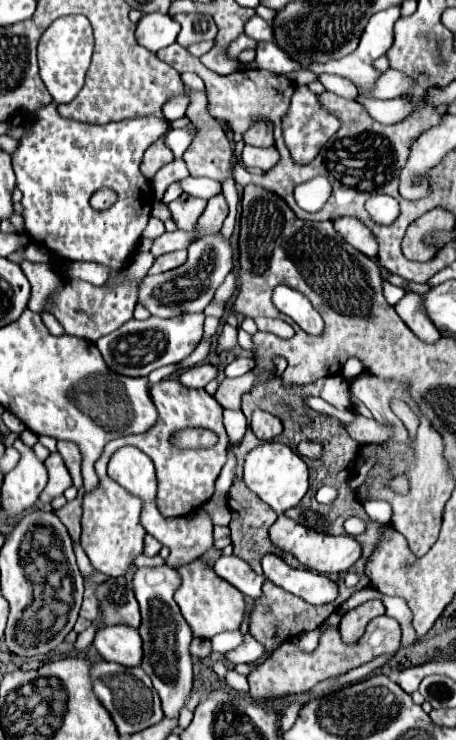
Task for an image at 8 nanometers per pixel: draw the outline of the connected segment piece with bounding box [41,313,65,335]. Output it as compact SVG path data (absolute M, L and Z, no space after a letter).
M41 313L41 319L43 319L43 323L45 323L45 327L49 329L51 335L63 335L65 333L61 323L55 317L51 317L51 313Z

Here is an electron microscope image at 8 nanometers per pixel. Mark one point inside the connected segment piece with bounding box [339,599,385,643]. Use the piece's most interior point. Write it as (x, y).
(353, 624)

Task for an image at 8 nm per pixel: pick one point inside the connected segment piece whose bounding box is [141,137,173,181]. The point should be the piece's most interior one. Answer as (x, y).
(155, 157)

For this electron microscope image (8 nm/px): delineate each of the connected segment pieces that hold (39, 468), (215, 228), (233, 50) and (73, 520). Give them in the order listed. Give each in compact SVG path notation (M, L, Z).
M17 439L13 447L21 453L21 461L11 473L5 475L1 487L1 513L5 523L33 509L47 485L47 469L35 457L33 449L23 445L21 439Z
M217 195L217 197L211 197L209 203L207 203L207 209L203 211L203 215L199 217L197 221L197 239L205 239L207 235L215 235L221 231L221 225L227 217L227 203L225 203L225 197L223 195Z
M239 35L239 37L229 45L227 53L229 53L229 57L237 57L243 49L257 49L257 41L251 39L251 37L247 37L247 35Z
M81 495L77 499L73 499L73 501L67 501L67 505L57 511L57 517L67 527L69 535L71 535L71 539L75 543L79 541L79 535L81 535L81 513L83 513L83 509L81 509Z

